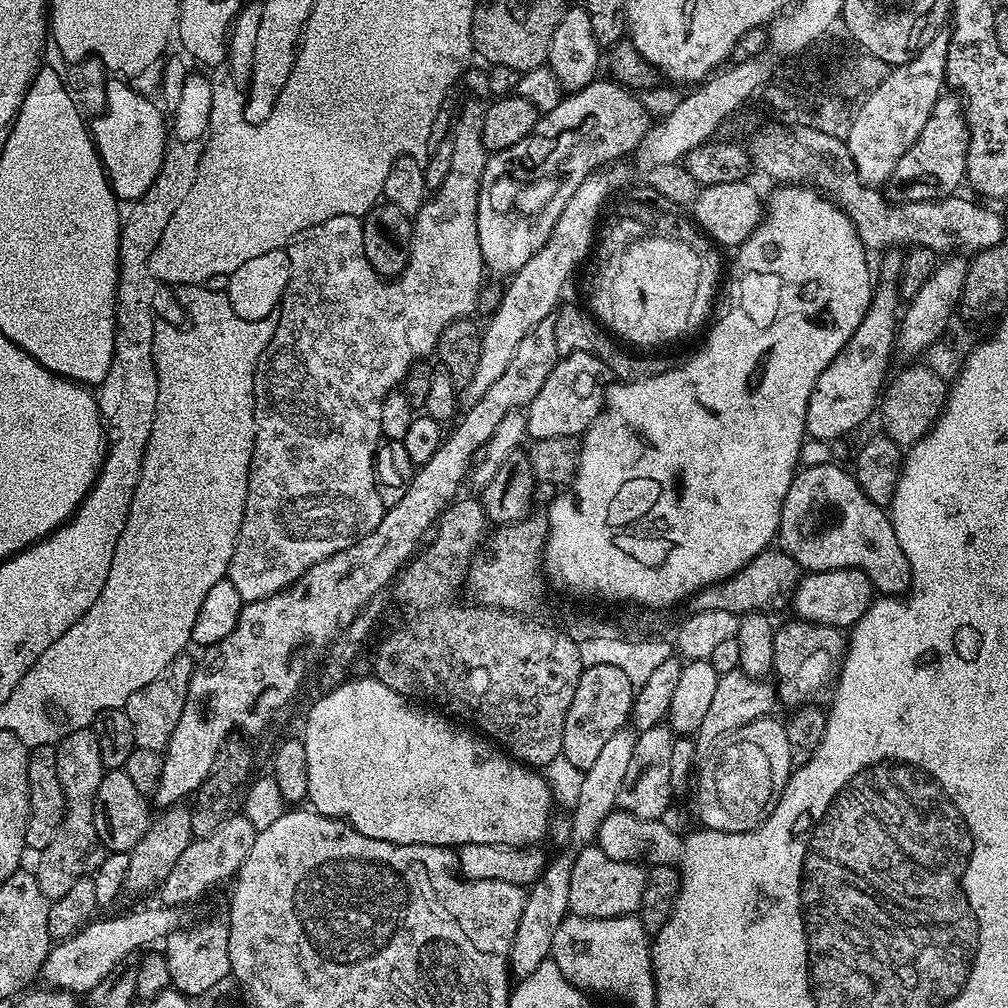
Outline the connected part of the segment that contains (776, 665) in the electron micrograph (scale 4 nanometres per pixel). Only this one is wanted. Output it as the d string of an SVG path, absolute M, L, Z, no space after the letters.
M792 618L789 624L779 625L774 634L774 658L770 668L774 675L774 683L781 705L799 706L815 701L819 692L827 693L835 685L840 674L840 667L844 664L846 651L846 636L839 628L831 628L825 624L811 624L799 618Z

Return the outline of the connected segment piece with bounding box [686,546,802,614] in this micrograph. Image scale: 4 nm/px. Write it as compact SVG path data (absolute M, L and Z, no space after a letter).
M769 546L758 553L753 560L746 562L742 570L738 570L730 578L717 584L706 586L702 591L694 593L686 601L689 613L705 612L706 610L726 610L743 614L745 612L767 613L768 608L789 599L800 581L802 569L779 547Z

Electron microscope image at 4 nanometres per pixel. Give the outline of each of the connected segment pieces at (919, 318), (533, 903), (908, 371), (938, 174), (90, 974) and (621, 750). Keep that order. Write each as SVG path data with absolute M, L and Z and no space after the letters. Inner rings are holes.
M952 254L941 259L937 263L936 272L930 274L930 278L926 278L922 290L918 290L918 294L914 294L907 301L906 307L899 317L896 333L896 346L899 355L912 356L908 358L919 357L916 356L919 352L925 353L931 344L944 336L942 335L944 330L949 329L951 318L961 303L968 273L968 260L956 255L960 254Z
M571 855L556 856L553 860L551 857L543 874L527 889L522 918L518 922L518 930L512 943L510 972L513 977L523 978L534 974L534 970L544 960L549 959L554 942L554 930L558 930L558 926L570 912L568 899L570 898L572 862Z
M912 362L909 368L904 368L896 377L893 375L887 381L878 404L878 417L884 423L883 435L889 436L895 444L911 446L917 444L936 424L944 403L948 400L949 385L932 368L924 364Z
M956 94L941 95L930 118L926 118L926 126L922 126L922 134L918 134L914 146L910 146L910 150L898 158L898 166L894 166L890 181L891 199L904 204L919 204L953 195L959 189L956 187L965 183L967 157L968 121L964 118L961 97Z
M155 906L128 912L125 916L114 916L110 920L95 919L74 933L69 940L59 941L45 958L42 980L53 989L63 989L68 993L87 994L106 974L129 959L131 952L139 953L155 942L163 941L165 936L181 927L181 909L176 906ZM148 944L148 945L147 945ZM140 948L140 949L139 949Z
M631 727L619 728L594 761L594 766L584 769L582 790L578 794L578 802L571 809L572 833L568 840L573 844L573 849L591 848L597 843L602 822L618 808L618 790L622 790L622 778L626 778L626 770L630 766L630 758L634 758L634 746L637 733Z

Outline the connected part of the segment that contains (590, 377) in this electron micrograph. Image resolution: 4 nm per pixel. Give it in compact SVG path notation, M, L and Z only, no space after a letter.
M571 352L569 356L560 356L554 368L550 370L550 376L546 378L546 382L542 382L542 390L538 390L538 394L534 394L534 398L526 405L528 436L535 440L563 436L583 437L604 410L606 384L600 381L600 371L603 373L605 368L603 361L589 352Z

